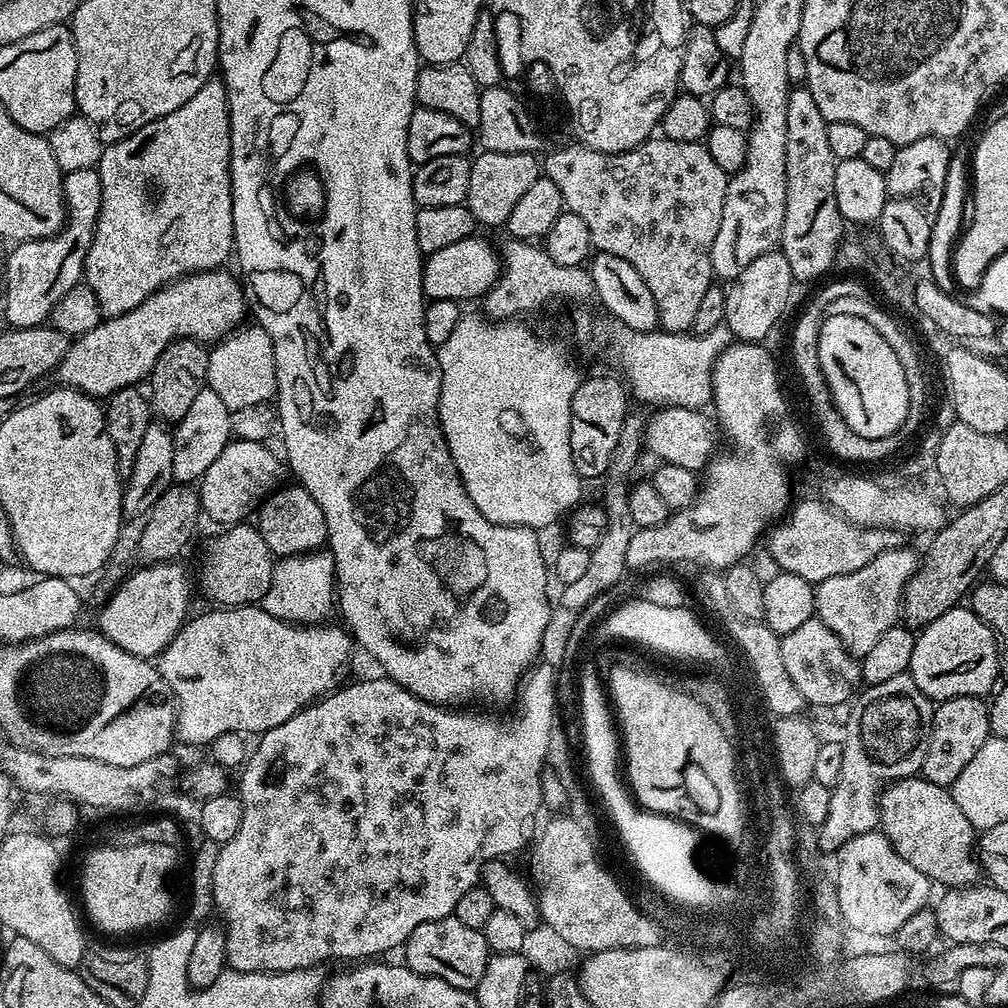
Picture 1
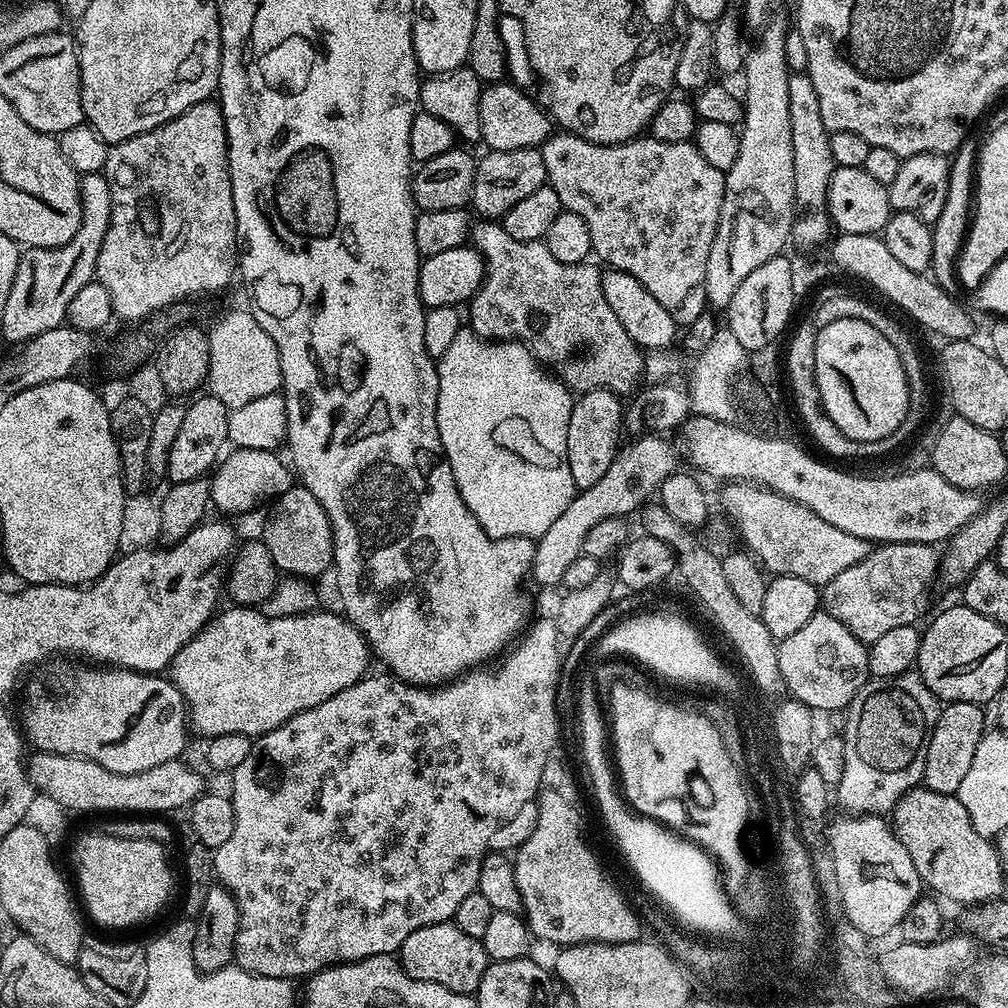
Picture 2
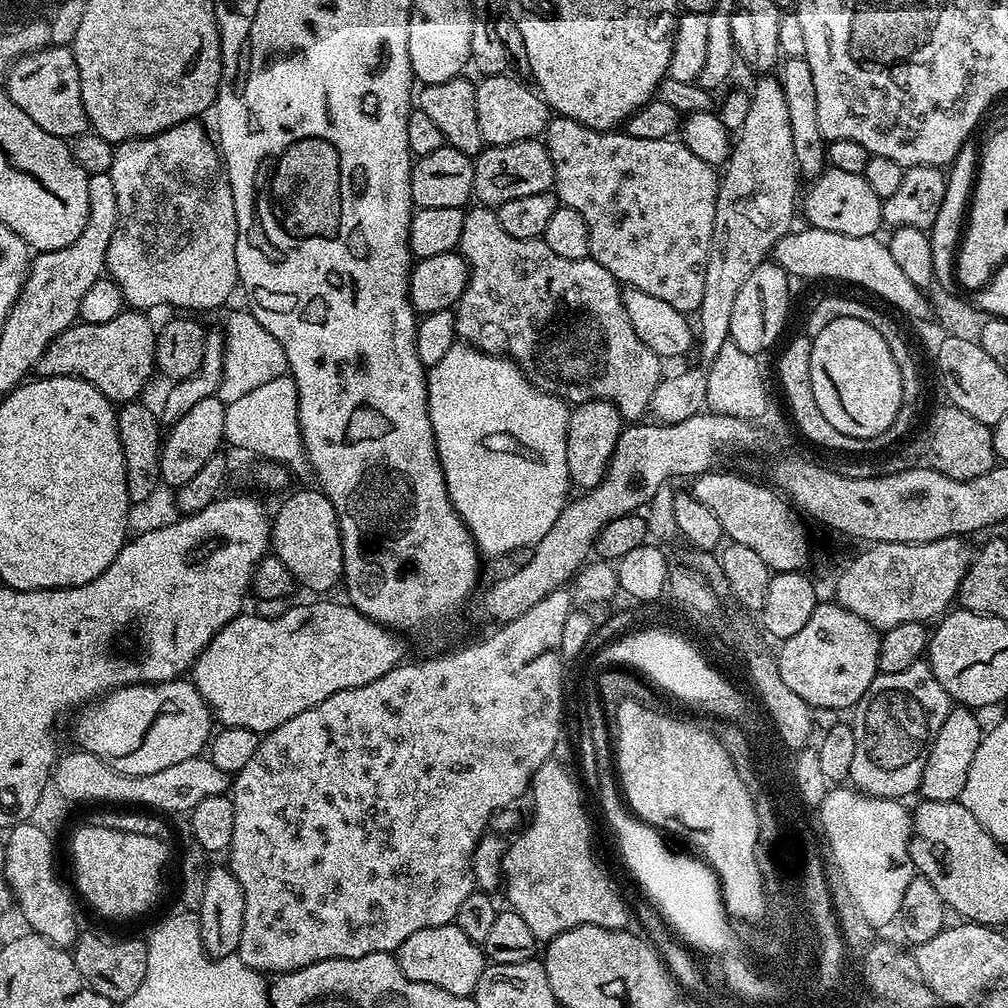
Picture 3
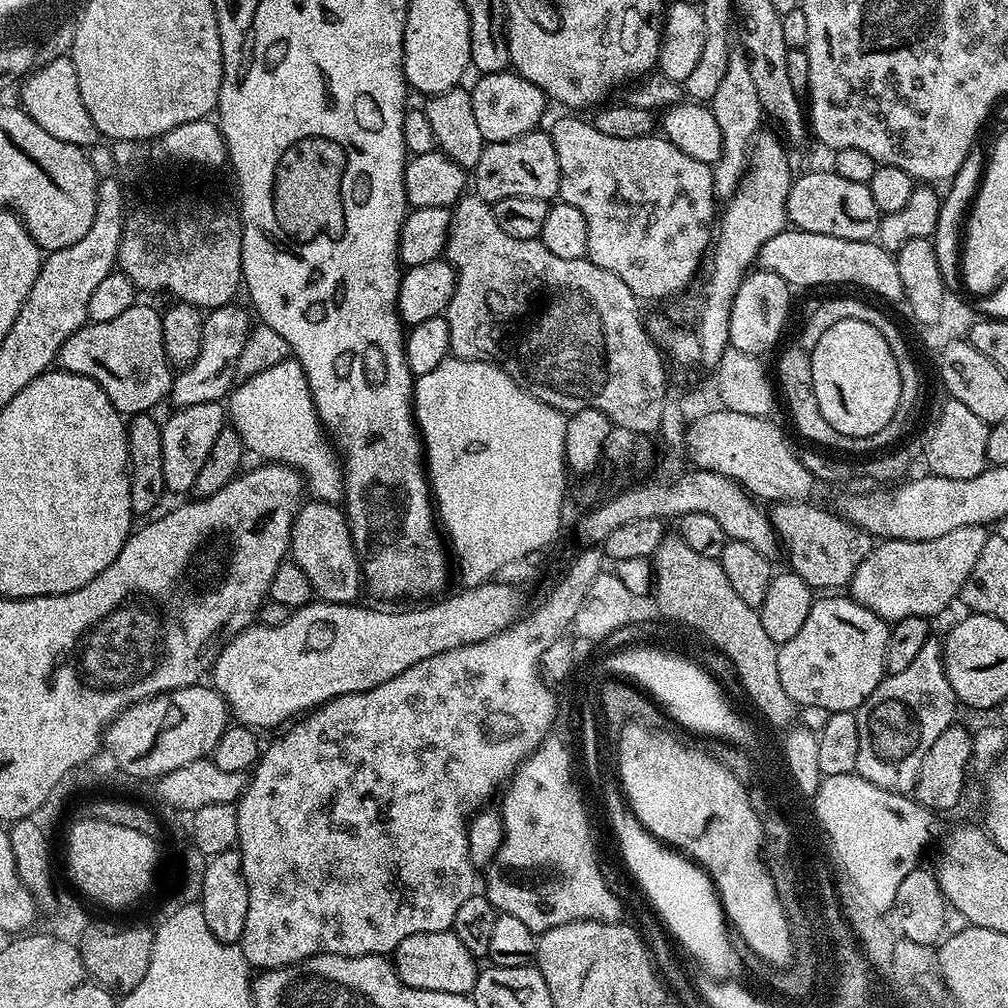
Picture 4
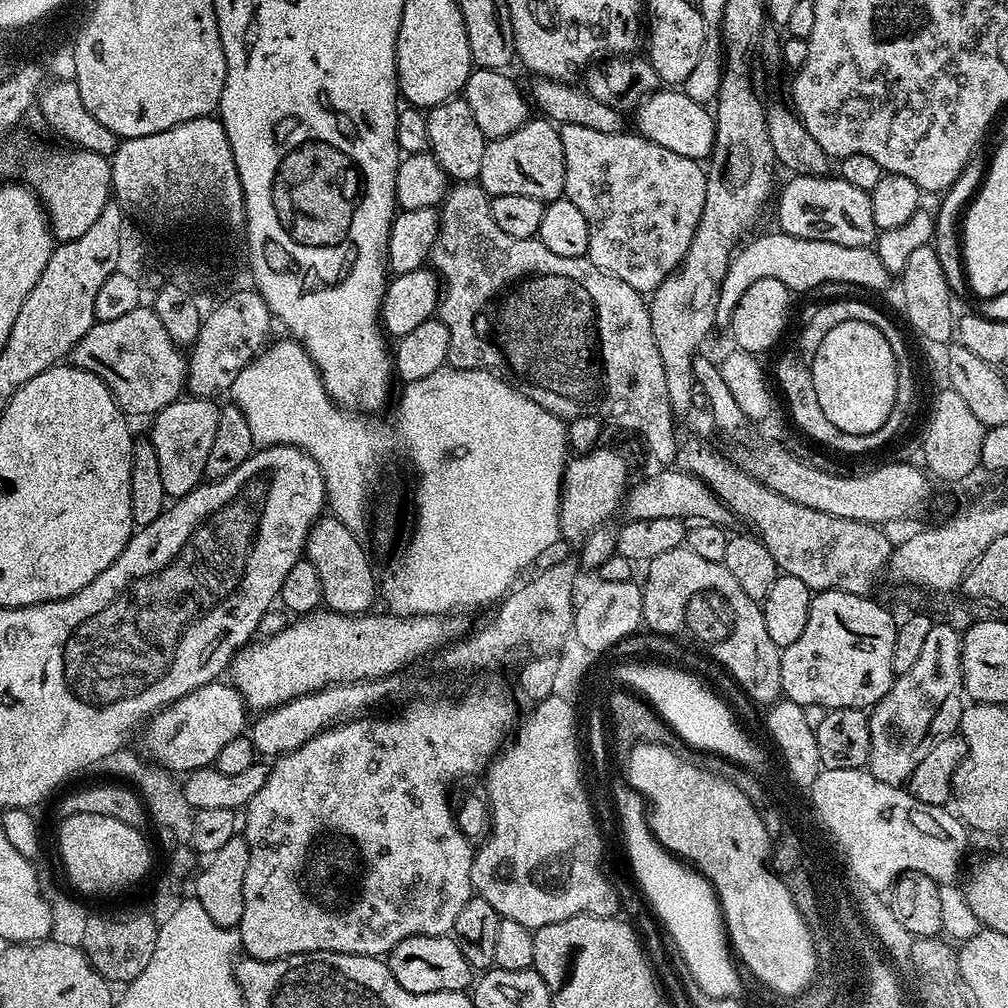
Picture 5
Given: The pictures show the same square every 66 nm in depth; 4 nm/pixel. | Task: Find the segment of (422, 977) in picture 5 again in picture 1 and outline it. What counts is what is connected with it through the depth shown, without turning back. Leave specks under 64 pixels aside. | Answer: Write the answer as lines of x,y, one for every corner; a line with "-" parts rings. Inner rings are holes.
454,914
434,922
422,922
422,926
415,928
402,946
403,952
403,963
410,970
423,976
442,978
442,982
450,982
450,986
467,992
472,992
478,982
482,982
490,955
483,931
458,922

